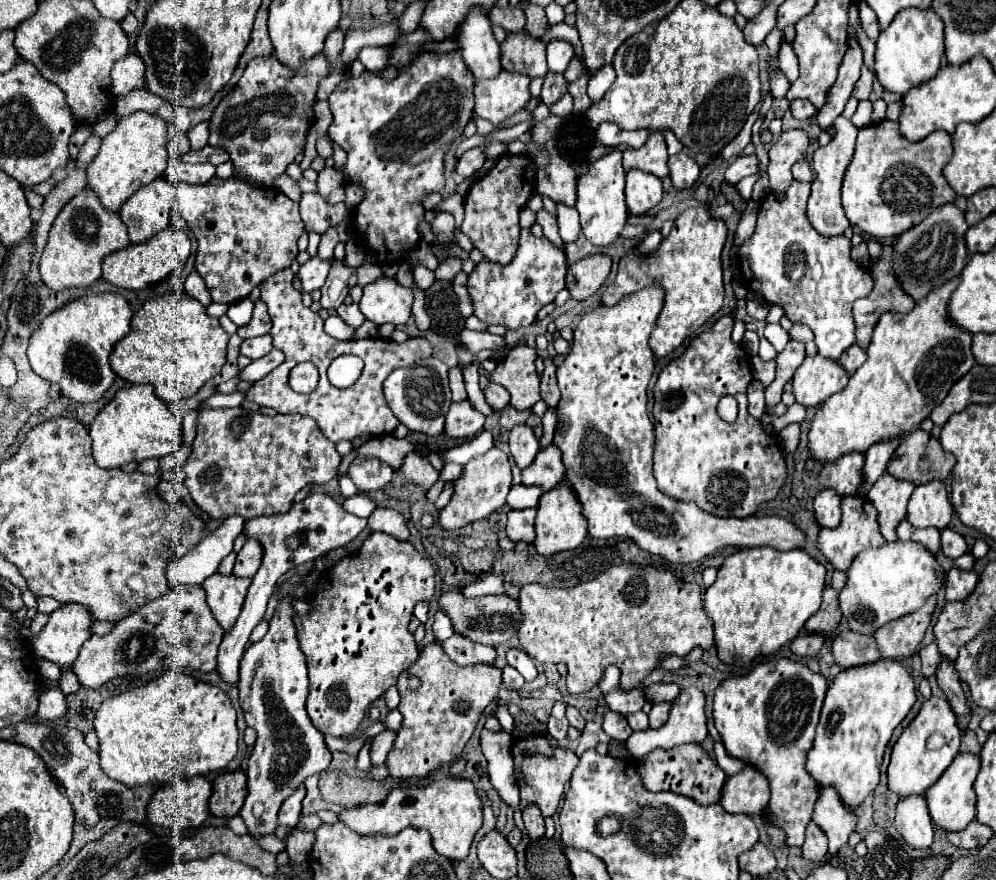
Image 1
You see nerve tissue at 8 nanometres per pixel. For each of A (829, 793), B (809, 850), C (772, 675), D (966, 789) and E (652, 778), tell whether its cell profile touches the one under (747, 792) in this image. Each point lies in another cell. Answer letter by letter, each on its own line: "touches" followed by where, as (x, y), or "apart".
A: apart
B: apart
C: touches (768, 785)
D: apart
E: touches (722, 790)

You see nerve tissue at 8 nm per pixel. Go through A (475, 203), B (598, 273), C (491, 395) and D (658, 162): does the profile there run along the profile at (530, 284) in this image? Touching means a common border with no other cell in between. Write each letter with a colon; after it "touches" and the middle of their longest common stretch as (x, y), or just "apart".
A: touches (511, 257)
B: touches (565, 277)
C: apart
D: apart

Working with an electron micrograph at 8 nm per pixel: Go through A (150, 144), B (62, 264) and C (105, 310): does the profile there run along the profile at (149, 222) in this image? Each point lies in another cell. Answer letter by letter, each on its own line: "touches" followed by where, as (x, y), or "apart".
A: touches (137, 189)
B: touches (125, 226)
C: apart

